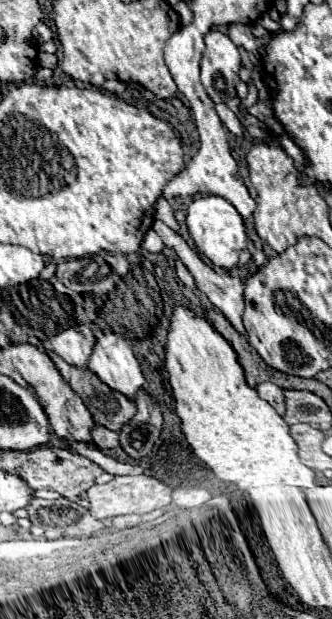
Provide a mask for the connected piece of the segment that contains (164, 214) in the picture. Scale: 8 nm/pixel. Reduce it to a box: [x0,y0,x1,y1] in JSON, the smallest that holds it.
[155,198,181,234]

